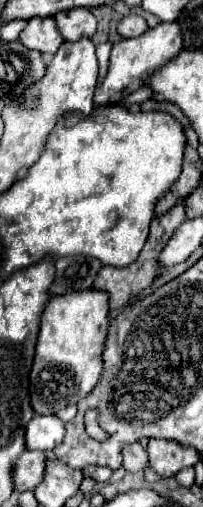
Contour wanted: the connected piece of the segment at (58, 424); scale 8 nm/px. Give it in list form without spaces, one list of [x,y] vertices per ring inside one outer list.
[[[55,414],[33,416],[27,424],[25,442],[29,450],[53,450],[63,442],[65,424]]]

